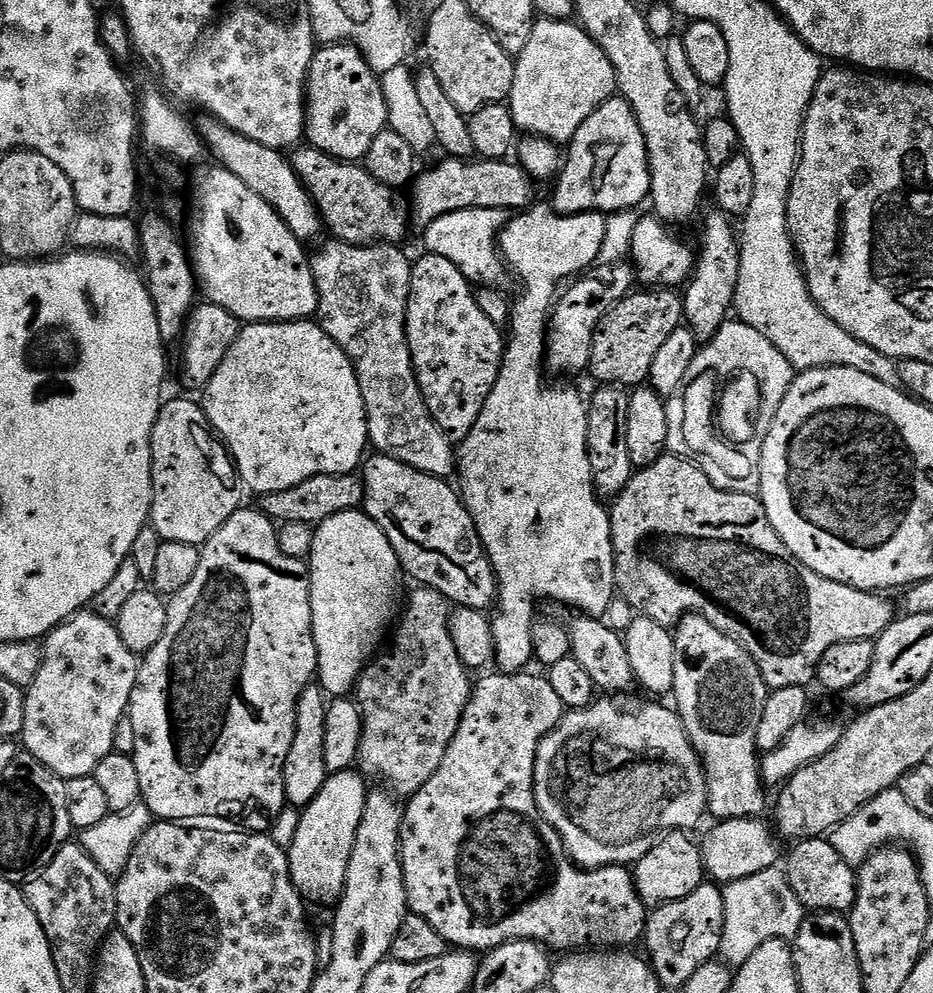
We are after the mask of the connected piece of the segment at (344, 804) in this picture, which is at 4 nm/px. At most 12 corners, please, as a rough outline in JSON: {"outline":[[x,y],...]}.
{"outline":[[331,773],[286,851],[309,905],[342,898],[369,794]]}

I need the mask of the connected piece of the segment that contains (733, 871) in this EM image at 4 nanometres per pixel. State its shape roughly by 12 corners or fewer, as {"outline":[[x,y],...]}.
{"outline":[[763,819],[721,820],[700,844],[717,885],[777,867]]}

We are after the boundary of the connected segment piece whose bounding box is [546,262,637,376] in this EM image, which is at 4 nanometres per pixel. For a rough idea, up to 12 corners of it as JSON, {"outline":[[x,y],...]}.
{"outline":[[631,263],[600,264],[559,293],[546,368],[589,371],[600,320],[633,291]]}

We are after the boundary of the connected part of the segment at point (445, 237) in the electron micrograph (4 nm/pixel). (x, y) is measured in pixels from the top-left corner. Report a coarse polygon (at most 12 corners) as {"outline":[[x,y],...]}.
{"outline":[[467,208],[423,231],[425,251],[469,283],[499,285],[500,208]]}

